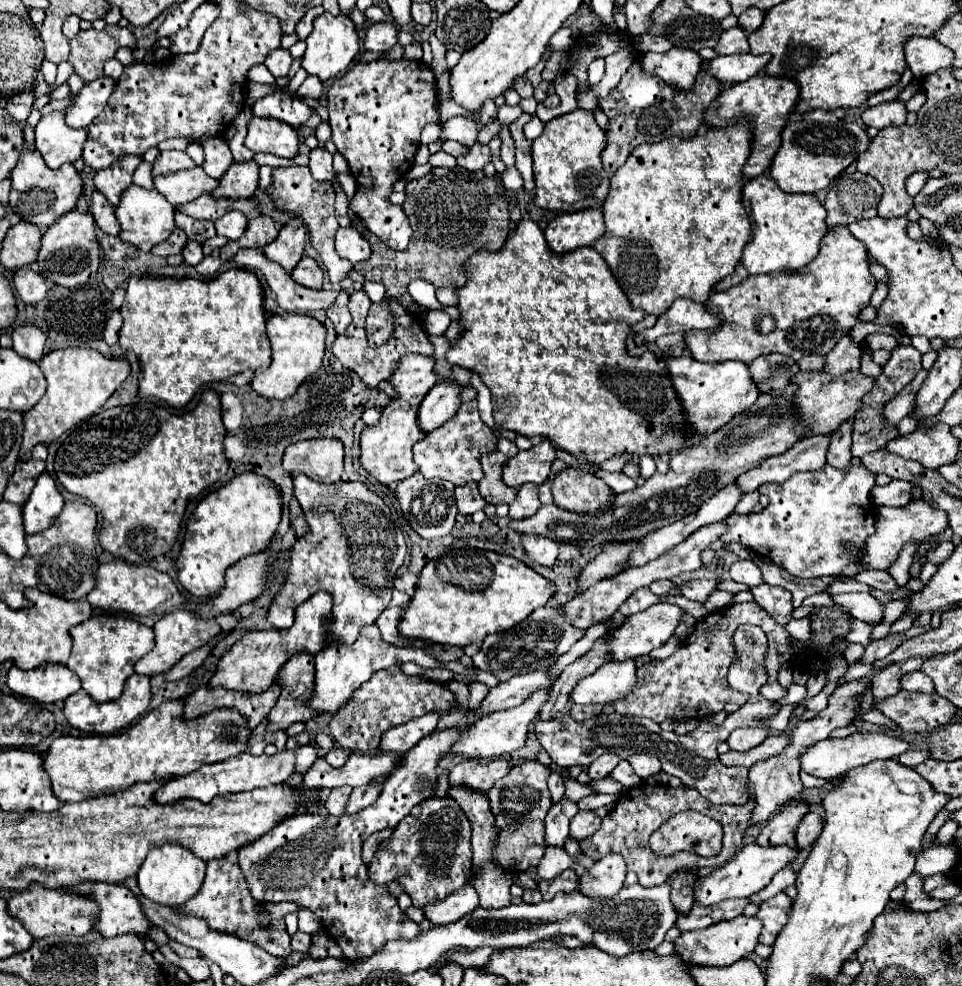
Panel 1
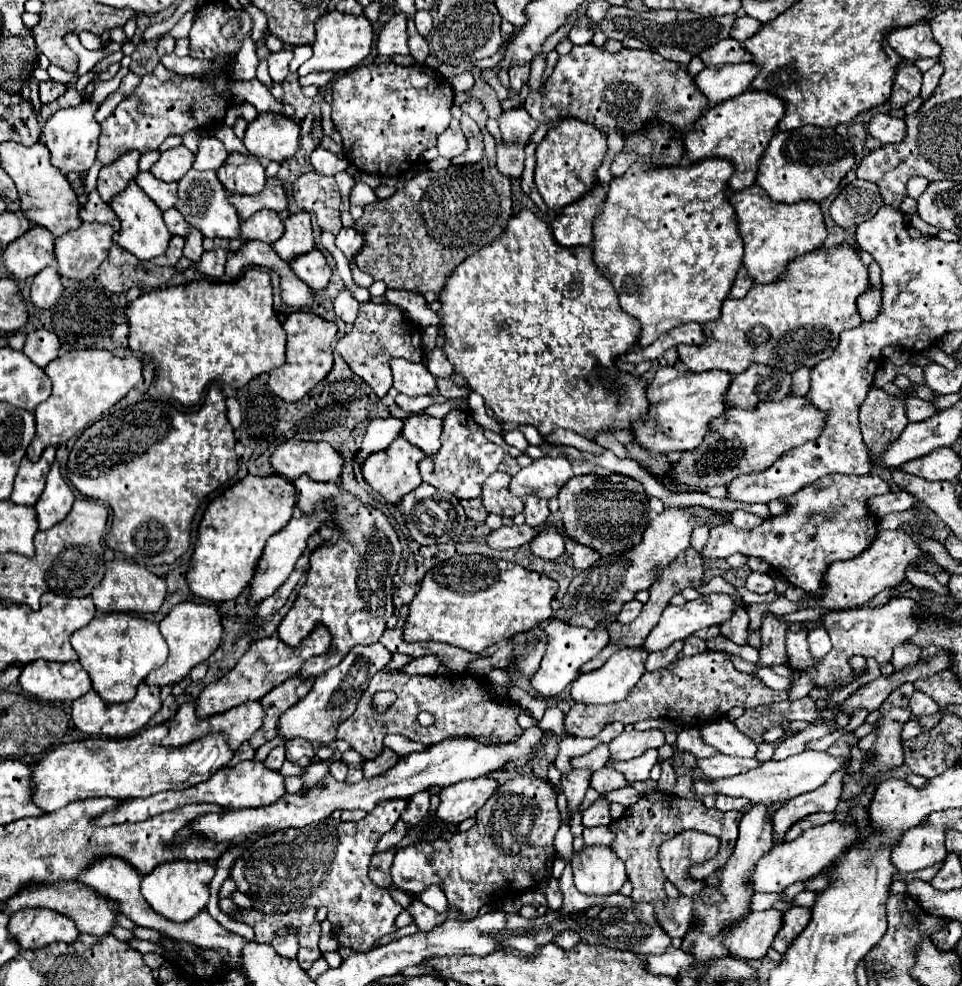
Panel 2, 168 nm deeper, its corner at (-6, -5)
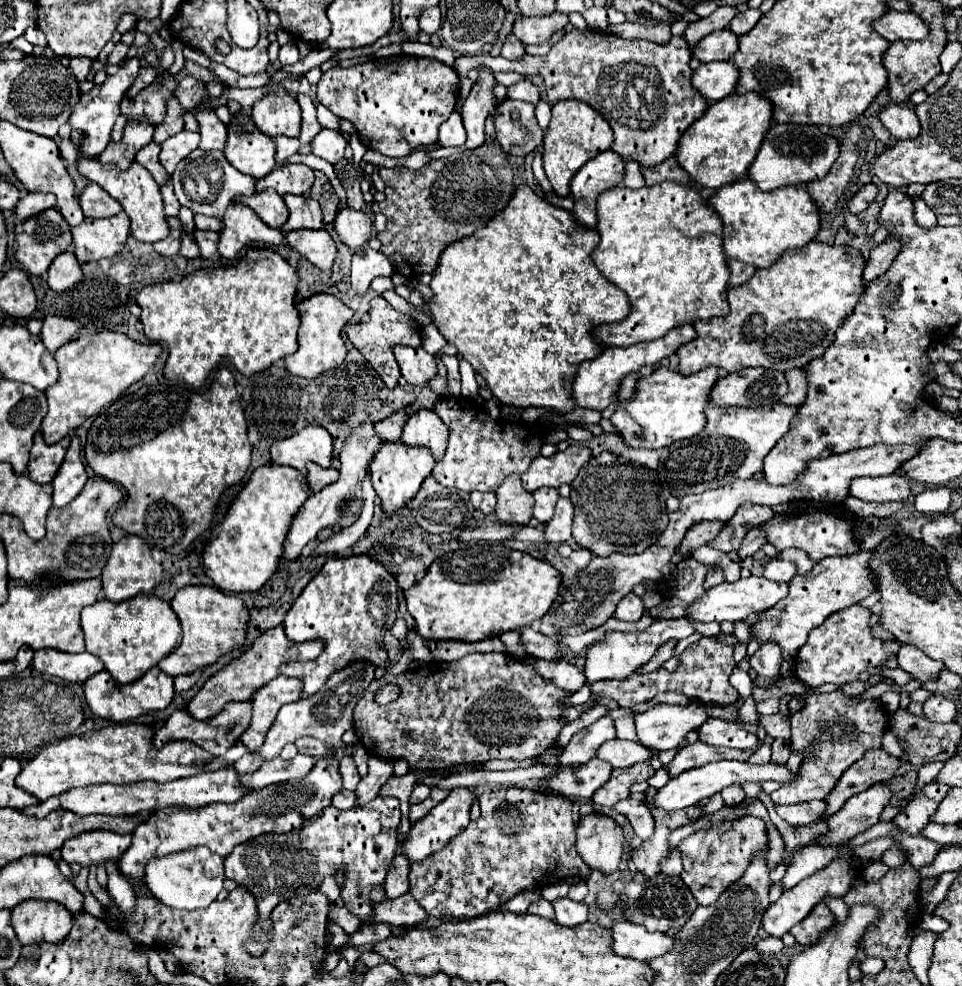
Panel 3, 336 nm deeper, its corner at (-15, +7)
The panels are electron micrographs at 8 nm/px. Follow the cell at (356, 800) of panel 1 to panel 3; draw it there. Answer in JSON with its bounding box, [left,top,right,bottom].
[331,790,355,810]

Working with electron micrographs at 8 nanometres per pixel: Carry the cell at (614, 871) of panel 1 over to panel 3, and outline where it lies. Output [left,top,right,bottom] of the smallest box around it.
[577,812,623,872]

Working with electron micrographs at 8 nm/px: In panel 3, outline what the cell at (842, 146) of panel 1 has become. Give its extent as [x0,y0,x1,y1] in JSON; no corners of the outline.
[747,124,839,192]

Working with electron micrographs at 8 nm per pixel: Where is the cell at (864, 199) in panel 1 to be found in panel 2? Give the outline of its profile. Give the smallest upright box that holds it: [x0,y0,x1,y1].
[830,178,884,228]

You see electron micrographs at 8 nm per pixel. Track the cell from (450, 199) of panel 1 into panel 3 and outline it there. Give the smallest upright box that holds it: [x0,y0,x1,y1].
[371,120,515,280]

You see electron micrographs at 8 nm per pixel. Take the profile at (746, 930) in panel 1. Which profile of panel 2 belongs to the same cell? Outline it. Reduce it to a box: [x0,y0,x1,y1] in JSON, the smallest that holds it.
[722,908,782,960]

